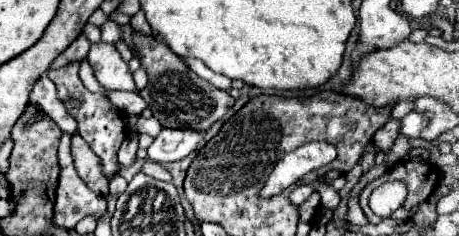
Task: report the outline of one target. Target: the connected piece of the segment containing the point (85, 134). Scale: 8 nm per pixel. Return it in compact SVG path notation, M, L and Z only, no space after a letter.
M70 63L70 65L60 67L56 71L48 71L48 77L54 81L54 85L58 89L58 99L64 103L66 111L78 121L80 137L102 159L102 175L106 175L106 179L110 181L120 169L116 153L118 153L122 141L126 139L126 123L122 119L122 111L118 107L114 107L106 95L90 93L82 85L82 81L78 77L78 63Z

